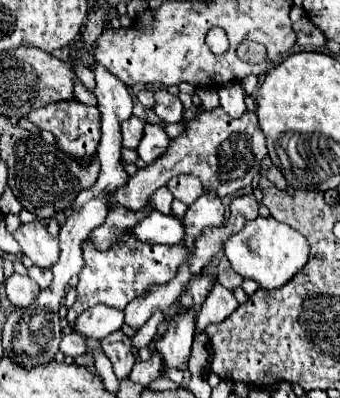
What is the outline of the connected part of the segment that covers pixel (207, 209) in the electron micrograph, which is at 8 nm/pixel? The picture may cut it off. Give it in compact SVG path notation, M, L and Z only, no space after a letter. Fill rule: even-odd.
M204 191L186 211L182 225L184 225L184 245L188 249L192 249L192 243L196 239L196 235L200 235L200 231L204 227L210 225L220 225L224 223L224 205L220 201L220 197L214 191Z

